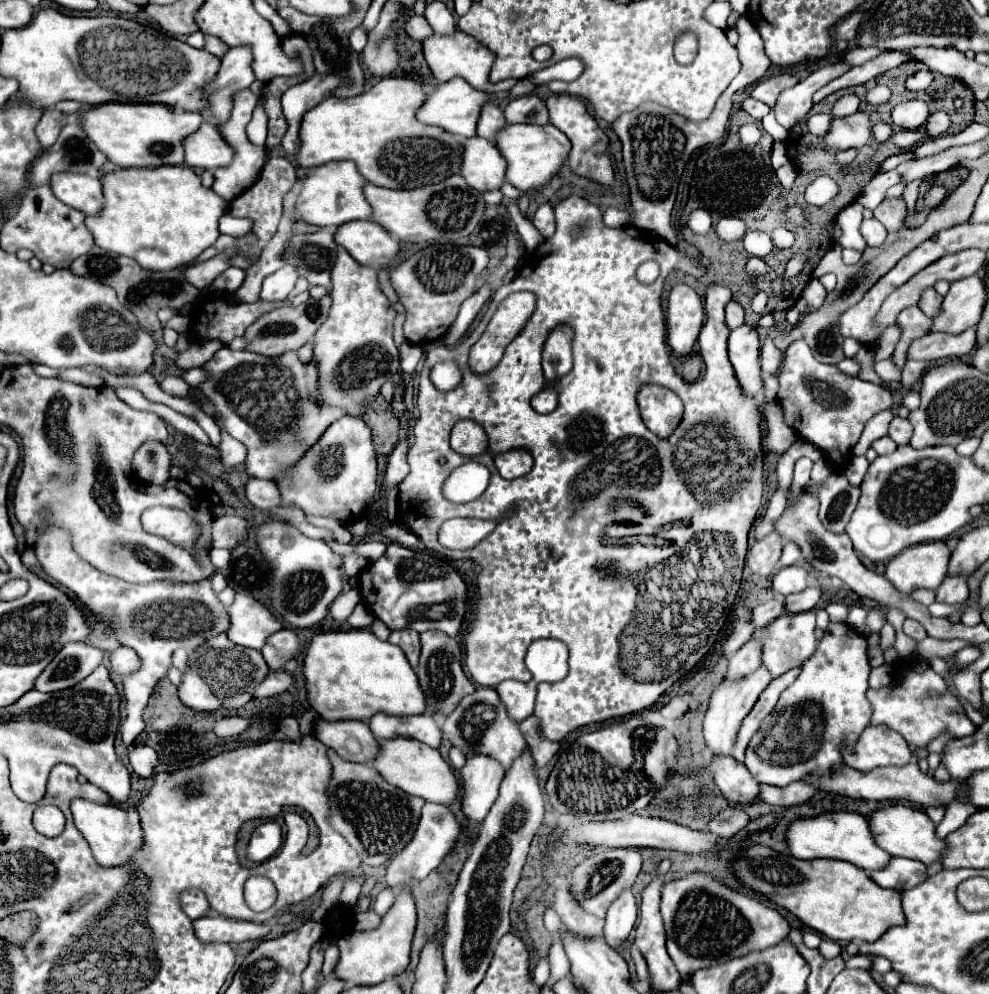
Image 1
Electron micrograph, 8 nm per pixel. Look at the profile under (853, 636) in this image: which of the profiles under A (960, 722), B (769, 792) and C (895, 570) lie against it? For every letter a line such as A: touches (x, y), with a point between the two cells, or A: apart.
A: touches (870, 705)
B: touches (783, 786)
C: apart

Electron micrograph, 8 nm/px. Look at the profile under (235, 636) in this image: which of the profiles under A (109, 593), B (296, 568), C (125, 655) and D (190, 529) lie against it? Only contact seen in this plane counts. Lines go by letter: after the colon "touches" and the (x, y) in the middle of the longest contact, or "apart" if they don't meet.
A: touches (229, 620)
B: touches (277, 616)
C: apart
D: apart

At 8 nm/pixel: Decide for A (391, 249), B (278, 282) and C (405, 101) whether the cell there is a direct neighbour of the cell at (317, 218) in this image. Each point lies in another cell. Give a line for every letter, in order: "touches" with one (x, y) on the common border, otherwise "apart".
A: touches (354, 220)
B: apart
C: touches (345, 160)

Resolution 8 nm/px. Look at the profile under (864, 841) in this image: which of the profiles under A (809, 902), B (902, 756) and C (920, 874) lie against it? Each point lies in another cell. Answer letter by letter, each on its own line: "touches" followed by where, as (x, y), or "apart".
A: touches (830, 859)
B: apart
C: touches (883, 867)

